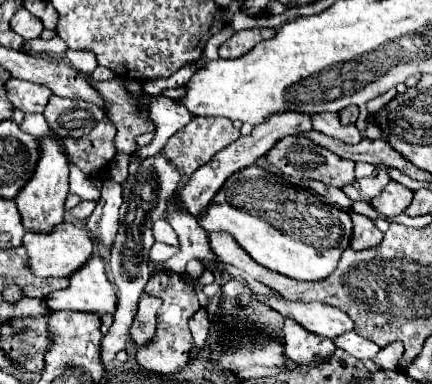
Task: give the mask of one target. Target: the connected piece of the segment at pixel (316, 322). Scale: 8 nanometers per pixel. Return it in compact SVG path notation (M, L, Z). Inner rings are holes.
M257 296L257 298L267 306L275 308L277 312L281 312L281 316L289 316L297 320L303 328L319 336L335 340L337 336L353 330L353 320L347 318L345 312L335 306L321 302L299 304L299 302L289 302L283 298L267 298L267 296Z

